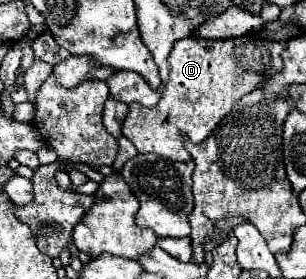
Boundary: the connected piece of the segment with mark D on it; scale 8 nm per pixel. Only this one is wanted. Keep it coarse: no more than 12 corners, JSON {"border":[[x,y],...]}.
{"border":[[176,41],[158,105],[122,123],[138,153],[188,161],[240,97],[282,71],[282,43]]}

